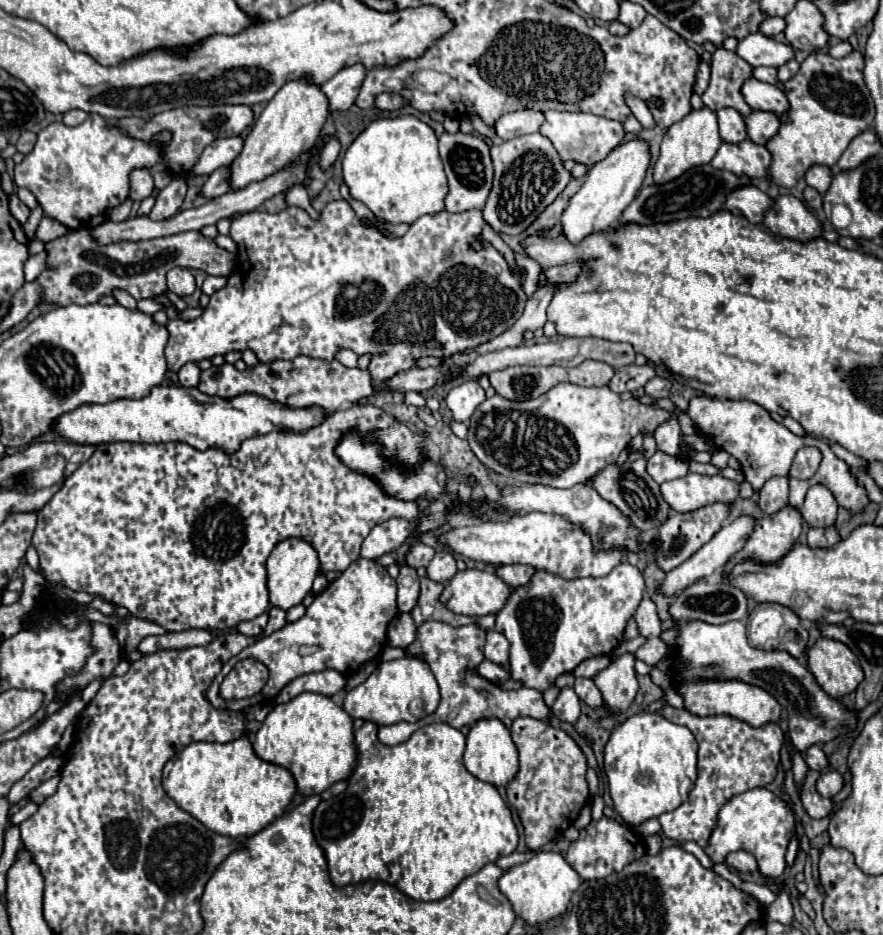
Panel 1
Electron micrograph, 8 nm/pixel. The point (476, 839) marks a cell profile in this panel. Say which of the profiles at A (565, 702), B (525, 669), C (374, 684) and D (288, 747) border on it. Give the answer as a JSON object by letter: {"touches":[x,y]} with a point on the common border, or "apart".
{"A":"apart","B":"apart","C":{"touches":[372,721]},"D":{"touches":[357,755]}}

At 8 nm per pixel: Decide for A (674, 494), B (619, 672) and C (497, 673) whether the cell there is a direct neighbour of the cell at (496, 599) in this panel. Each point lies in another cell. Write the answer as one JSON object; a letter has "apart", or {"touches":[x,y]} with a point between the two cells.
{"A":"apart","B":"apart","C":"apart"}

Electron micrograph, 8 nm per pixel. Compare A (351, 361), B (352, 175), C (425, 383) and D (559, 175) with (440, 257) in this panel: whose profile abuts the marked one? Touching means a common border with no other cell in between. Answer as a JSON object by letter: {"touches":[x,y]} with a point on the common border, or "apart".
{"A":{"touches":[346,348]},"B":{"touches":[427,214]},"C":{"touches":[400,372]},"D":{"touches":[483,216]}}

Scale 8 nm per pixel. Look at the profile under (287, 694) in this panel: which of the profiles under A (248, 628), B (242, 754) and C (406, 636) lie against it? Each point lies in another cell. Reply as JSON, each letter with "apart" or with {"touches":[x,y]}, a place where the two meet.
{"A":"apart","B":"apart","C":"apart"}

